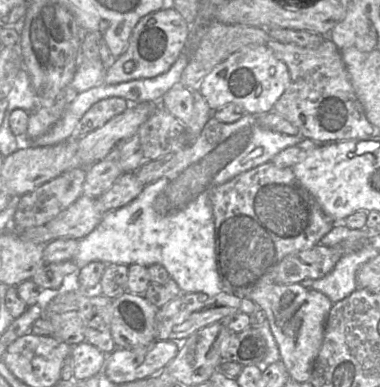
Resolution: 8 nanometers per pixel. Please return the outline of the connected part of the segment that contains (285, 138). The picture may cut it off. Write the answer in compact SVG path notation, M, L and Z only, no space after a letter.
M245 114L233 123L222 123L212 117L201 134L192 139L183 150L183 159L160 179L145 185L142 192L129 204L104 214L99 225L87 236L78 241L78 248L71 260L79 269L93 261L105 264L139 264L149 267L161 264L182 292L216 295L224 290L217 271L215 250L215 223L211 194L213 190L235 176L271 162L283 149L300 143L301 135L287 135L265 129L257 122L258 115Z

